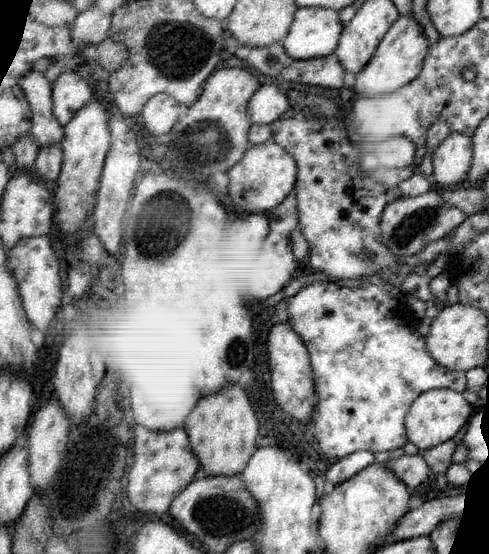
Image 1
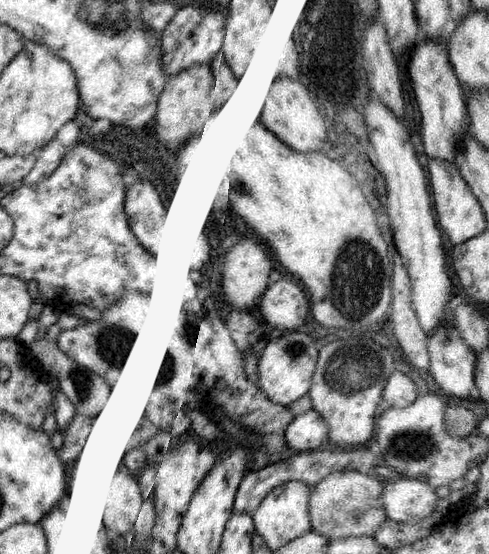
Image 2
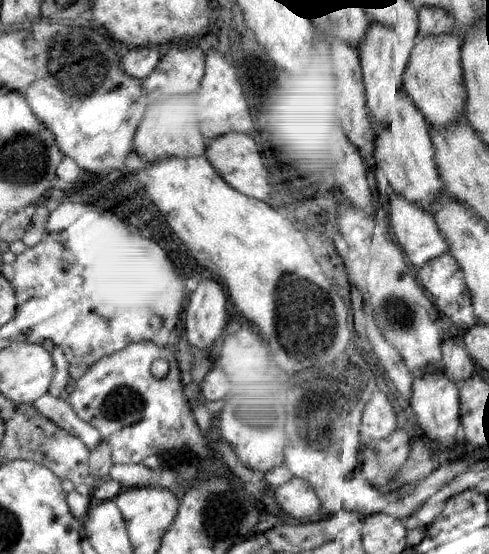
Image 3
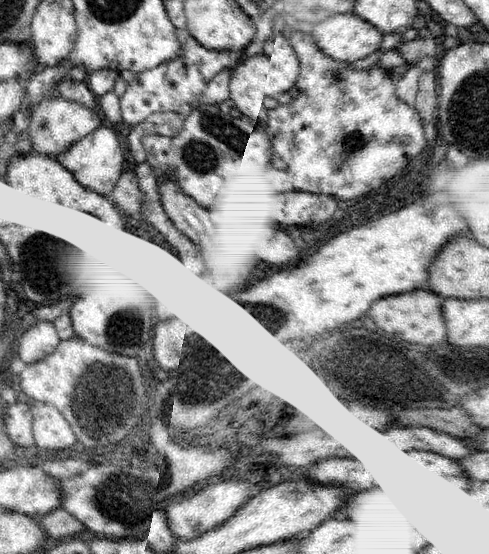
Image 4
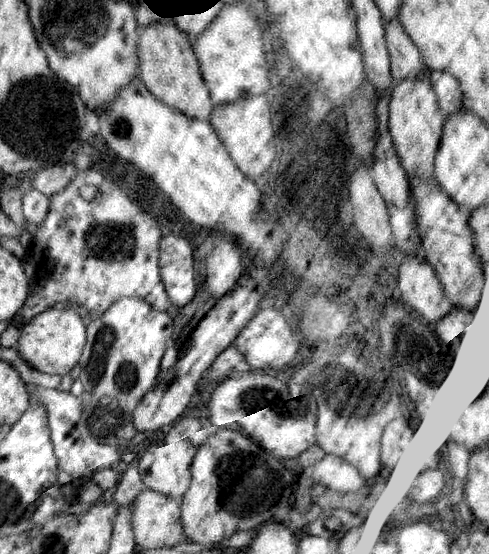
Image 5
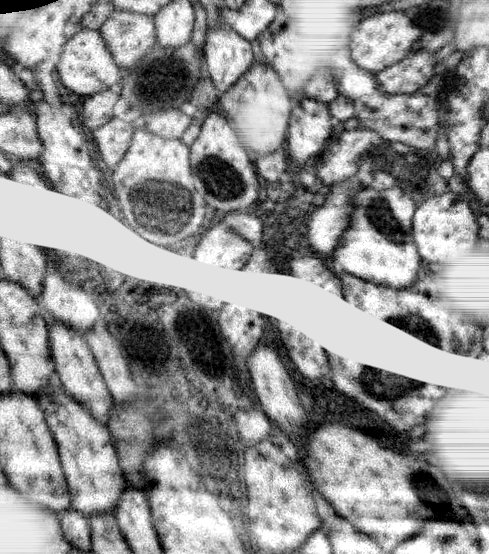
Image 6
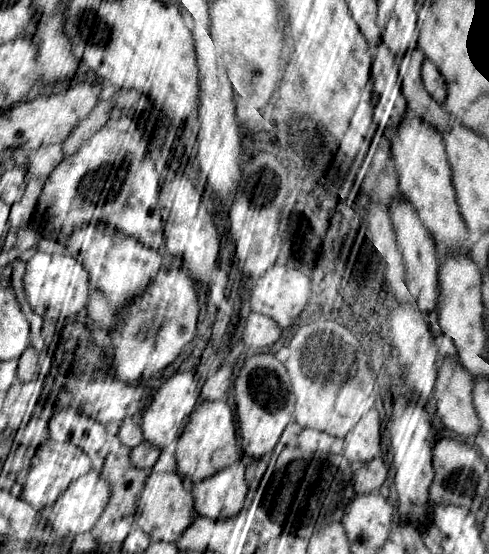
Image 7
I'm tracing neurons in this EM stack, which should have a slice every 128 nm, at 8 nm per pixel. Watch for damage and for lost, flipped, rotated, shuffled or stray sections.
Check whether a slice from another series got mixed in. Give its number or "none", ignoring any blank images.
none

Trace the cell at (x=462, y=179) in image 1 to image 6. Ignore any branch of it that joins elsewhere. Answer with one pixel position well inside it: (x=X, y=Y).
(x=287, y=46)

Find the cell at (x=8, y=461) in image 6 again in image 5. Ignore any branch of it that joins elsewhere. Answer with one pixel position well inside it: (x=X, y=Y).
(x=468, y=169)

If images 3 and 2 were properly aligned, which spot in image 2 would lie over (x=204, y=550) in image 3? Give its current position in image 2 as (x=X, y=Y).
(x=224, y=487)

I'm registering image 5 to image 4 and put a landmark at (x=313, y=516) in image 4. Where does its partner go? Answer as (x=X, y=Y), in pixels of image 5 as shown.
(x=436, y=179)

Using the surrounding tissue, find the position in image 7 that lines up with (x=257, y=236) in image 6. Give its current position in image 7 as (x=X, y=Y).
(x=241, y=320)

